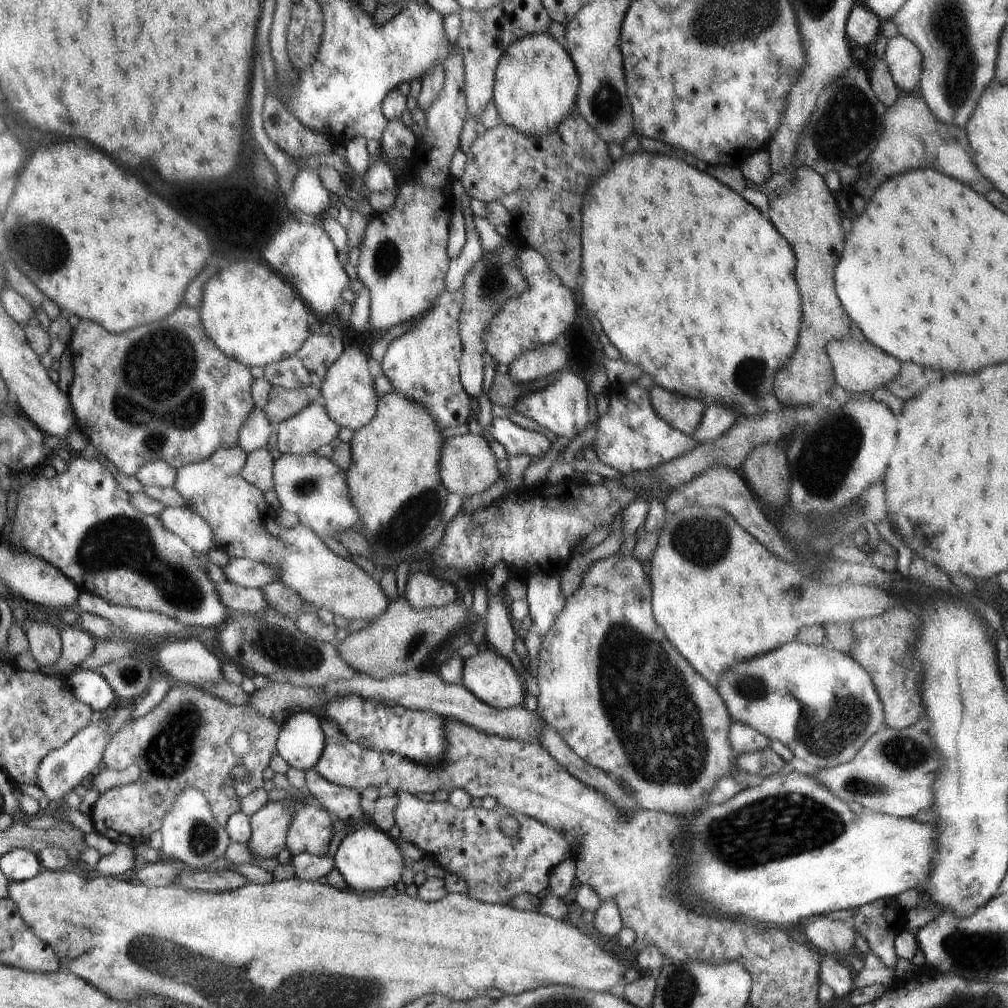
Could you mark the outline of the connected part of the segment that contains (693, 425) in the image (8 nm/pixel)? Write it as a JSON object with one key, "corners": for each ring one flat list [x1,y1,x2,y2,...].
{"corners":[[655,385,650,391,650,402,656,414,681,434,693,437,700,426,707,403,702,398,690,398,681,393,664,390]]}

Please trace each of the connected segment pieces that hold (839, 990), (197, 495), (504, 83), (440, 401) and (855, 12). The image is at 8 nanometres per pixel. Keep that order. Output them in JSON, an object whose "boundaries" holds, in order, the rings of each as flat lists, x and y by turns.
{"boundaries":[[[819,953,822,955,820,972,818,972,821,982,834,992,834,998,841,999,846,994,850,994,856,988,851,969,842,966,831,955]],[[240,446,228,449,219,449,206,460,190,463,177,470,174,489,182,496,184,507,204,518,216,534,219,549,230,558,249,559,255,562,264,562,268,566,276,566,280,570,278,581,283,586,294,590,298,596,304,598,304,603,313,604,330,614,344,617,349,622,354,619,370,620,381,616,390,604,390,598,382,590,380,582,372,578,354,564,350,559,337,556,322,542,310,528,298,523,294,528,282,528,277,520,275,511,265,502,265,496,249,484,242,476,246,466,248,454]],[[542,32,528,34,506,48,495,72,493,90,494,104,501,122,516,128,521,134,540,136,550,130,556,130,558,124,570,114,576,103,580,80,574,62,563,46,564,43,560,39,553,38,548,32]],[[444,290,427,312,412,320,412,329,392,340,386,348,380,368,384,376,392,382,394,392,404,394,415,402,422,402,430,416,434,418,440,431,468,423,471,398,460,383,459,363,462,353,459,322,460,306,464,292]],[[854,5,846,24,846,35,851,45,866,49,876,42,882,23,865,5]]]}

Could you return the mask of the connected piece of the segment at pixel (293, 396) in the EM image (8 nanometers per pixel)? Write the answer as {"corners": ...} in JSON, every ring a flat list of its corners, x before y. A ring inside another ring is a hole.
{"corners":[[308,386,300,389,272,387,268,404,263,412,270,424,276,426,281,421,290,419,293,415,312,404,323,404,324,398,320,387]]}

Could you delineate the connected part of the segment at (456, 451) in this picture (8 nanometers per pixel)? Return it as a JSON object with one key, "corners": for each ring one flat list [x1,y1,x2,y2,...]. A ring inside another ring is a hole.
{"corners":[[464,434,444,440,443,454,440,454,440,477,448,493,459,494,463,497,480,495,483,491,494,485,502,473,497,466,498,460,490,448,488,440,482,435]]}

